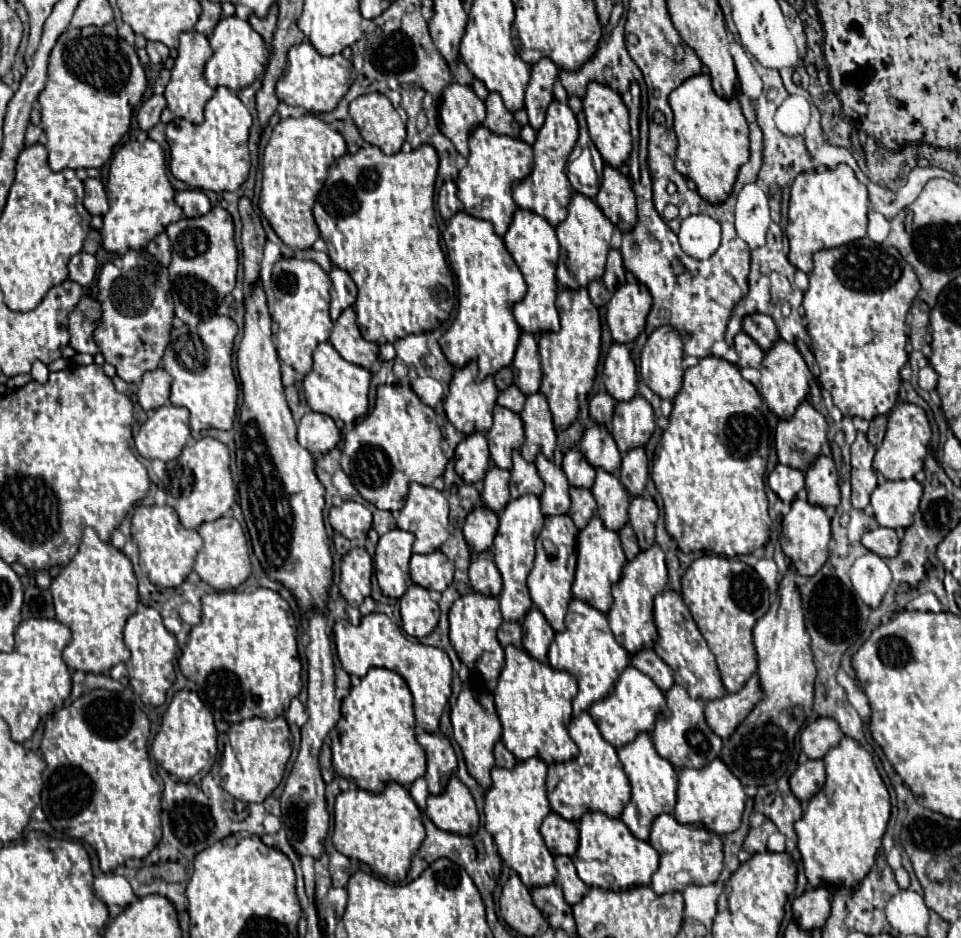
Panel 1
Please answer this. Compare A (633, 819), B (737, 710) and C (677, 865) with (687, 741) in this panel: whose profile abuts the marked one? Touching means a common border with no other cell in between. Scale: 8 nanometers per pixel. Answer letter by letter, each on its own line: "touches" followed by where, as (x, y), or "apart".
A: touches (659, 754)
B: touches (709, 726)
C: apart

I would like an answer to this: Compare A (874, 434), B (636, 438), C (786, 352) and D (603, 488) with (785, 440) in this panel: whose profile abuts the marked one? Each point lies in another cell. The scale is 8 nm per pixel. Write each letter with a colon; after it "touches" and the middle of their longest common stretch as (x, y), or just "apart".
A: apart
B: apart
C: touches (795, 411)
D: apart

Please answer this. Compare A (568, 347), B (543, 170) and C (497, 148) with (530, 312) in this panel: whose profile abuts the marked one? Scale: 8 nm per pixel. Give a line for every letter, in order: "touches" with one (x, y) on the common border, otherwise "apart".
A: touches (558, 315)
B: touches (539, 216)
C: touches (510, 222)

